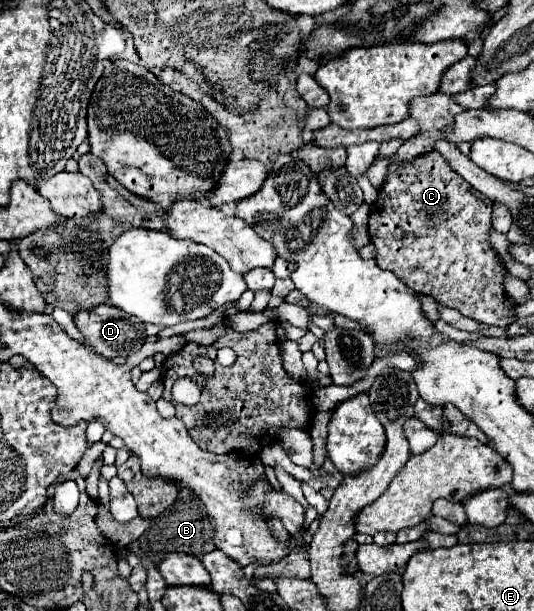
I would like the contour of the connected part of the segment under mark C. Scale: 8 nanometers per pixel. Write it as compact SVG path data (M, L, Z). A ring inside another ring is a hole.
M437 151L407 165L391 163L387 183L379 191L377 201L371 205L369 215L369 237L377 249L377 265L393 271L413 291L431 295L443 307L457 309L461 315L485 325L505 327L515 317L513 307L507 305L503 267L497 261L495 249L489 245L491 207L491 199L475 191Z

